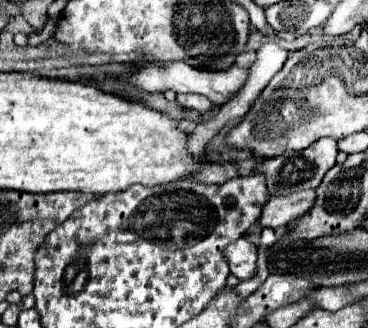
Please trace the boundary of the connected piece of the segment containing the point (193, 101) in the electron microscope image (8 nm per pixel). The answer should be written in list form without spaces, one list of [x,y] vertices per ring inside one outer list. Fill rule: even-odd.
[[[178,93],[176,101],[178,101],[178,105],[182,105],[186,109],[194,109],[198,113],[206,113],[206,111],[212,109],[210,99],[202,97],[202,95],[182,95],[182,93]]]

